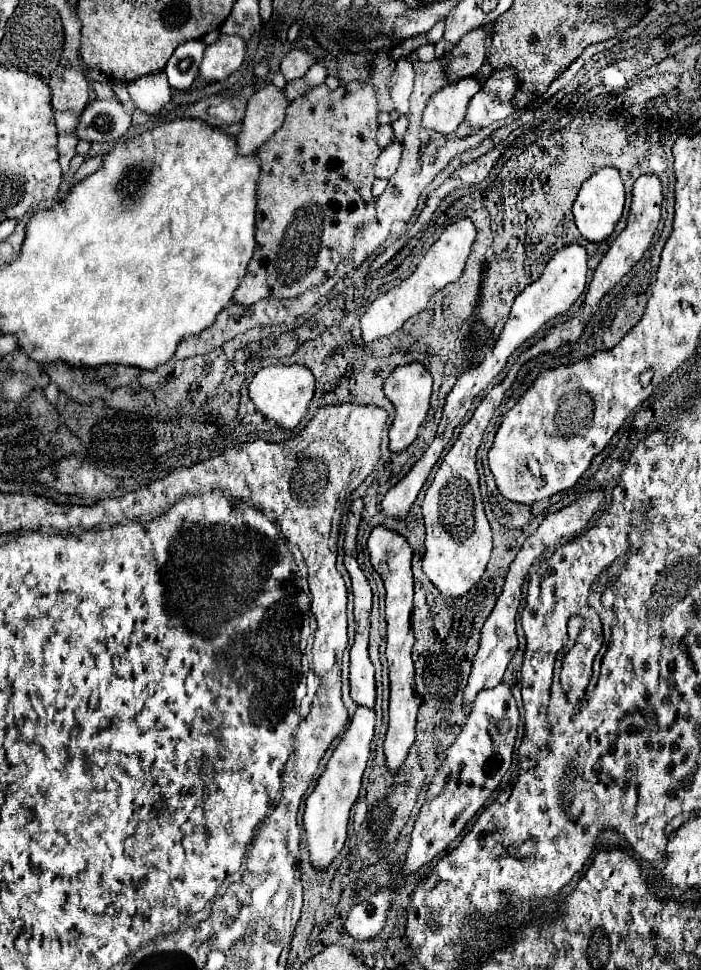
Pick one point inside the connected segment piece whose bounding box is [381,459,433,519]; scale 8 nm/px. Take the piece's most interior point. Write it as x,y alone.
400,497

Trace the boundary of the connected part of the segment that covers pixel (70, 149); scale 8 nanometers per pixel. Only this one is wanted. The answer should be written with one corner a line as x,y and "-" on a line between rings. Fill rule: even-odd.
61,133
57,137
57,151
59,151
59,165
63,169
63,175
69,171
69,161
75,155
75,145
77,145
77,137
73,133

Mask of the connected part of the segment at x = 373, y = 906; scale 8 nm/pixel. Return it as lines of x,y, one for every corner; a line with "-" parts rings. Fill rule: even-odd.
383,889
373,893
369,899
357,903
345,923
345,929
349,929
349,935
355,939
371,939
375,937
387,919
387,909
391,903
391,889

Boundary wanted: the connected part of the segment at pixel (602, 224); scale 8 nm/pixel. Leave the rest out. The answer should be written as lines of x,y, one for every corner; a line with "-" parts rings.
603,167
599,169
597,173
593,173
579,189
579,195
573,203
573,217
575,217
575,225
579,227
581,235
587,239
587,241
605,241
621,213
623,213
623,201
625,201
625,189
623,189
623,181
621,181
621,175
615,167

